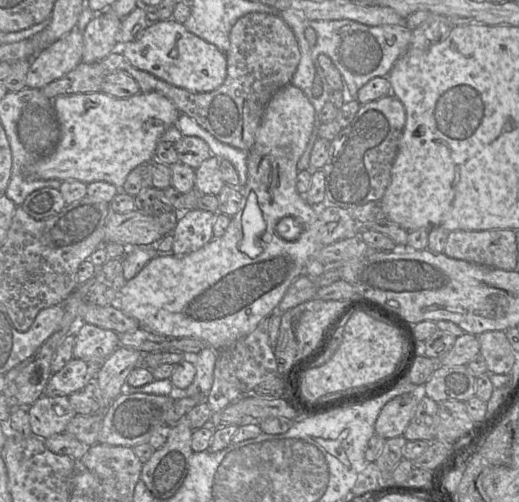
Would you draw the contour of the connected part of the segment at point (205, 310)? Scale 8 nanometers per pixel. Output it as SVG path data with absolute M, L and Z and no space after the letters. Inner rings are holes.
M288 84L276 91L269 100L263 113L260 125L256 131L255 142L248 152L247 159L247 181L242 187L242 202L238 212L232 217L224 235L219 238L213 238L209 243L195 252L185 256L176 256L173 253L158 253L158 256L150 260L144 268L131 280L127 281L118 294L117 306L128 316L135 318L141 325L141 328L148 329L160 335L169 338L191 337L205 341L207 345L215 351L221 351L233 345L239 339L247 336L256 329L258 324L268 318L277 310L285 293L291 284L300 276L304 275L304 269L308 259L321 247L319 232L319 207L313 206L307 202L305 196L301 195L296 188L298 175L297 163L304 153L309 142L314 125L316 122L316 113L313 105L299 88ZM286 216L295 217L302 225L303 231L298 239L294 241L286 240L278 234L278 223Z

